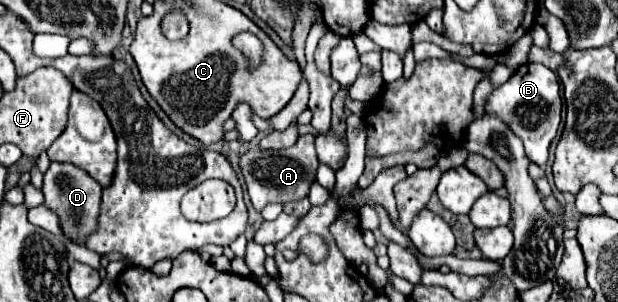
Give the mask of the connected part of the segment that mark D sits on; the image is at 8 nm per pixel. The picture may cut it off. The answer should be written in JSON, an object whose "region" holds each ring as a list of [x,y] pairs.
{"region":[[[51,162],[49,170],[43,174],[43,194],[45,194],[45,206],[57,212],[61,218],[61,226],[65,234],[75,240],[77,244],[85,242],[85,234],[93,232],[93,226],[97,226],[97,210],[101,202],[101,186],[87,176],[81,168],[73,164],[59,164]]]}

